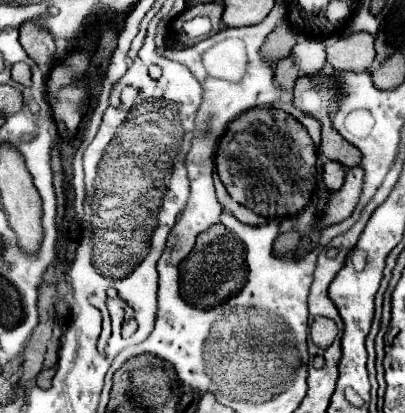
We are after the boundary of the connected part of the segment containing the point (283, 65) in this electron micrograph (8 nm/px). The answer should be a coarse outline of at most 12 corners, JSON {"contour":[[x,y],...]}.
{"contour":[[294,56],[276,64],[276,82],[292,90],[300,76]]}

